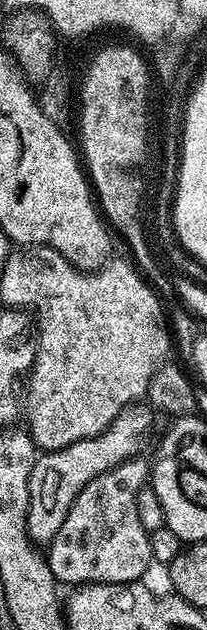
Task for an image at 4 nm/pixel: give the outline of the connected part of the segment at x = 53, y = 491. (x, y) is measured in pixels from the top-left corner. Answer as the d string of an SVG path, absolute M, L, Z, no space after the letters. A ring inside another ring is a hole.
M142 405L127 407L106 426L105 431L100 432L96 437L81 439L64 449L48 451L35 458L34 468L30 474L30 484L28 485L28 509L26 510L26 533L31 544L48 545L51 543L56 537L56 533L60 533L60 525L64 525L64 517L68 517L68 509L72 505L72 501L76 501L80 489L84 489L84 485L88 485L88 481L100 477L100 473L108 473L108 469L116 469L116 465L135 458L141 452L138 450L141 449L142 438L145 437L146 430L150 427L151 415L151 412L145 406L143 407Z

